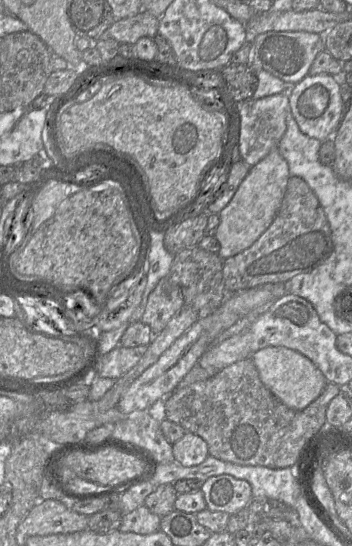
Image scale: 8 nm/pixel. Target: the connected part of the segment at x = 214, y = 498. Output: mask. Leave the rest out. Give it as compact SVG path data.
M229 474L208 478L200 489L207 509L234 514L248 506L252 500L252 487L246 480Z

